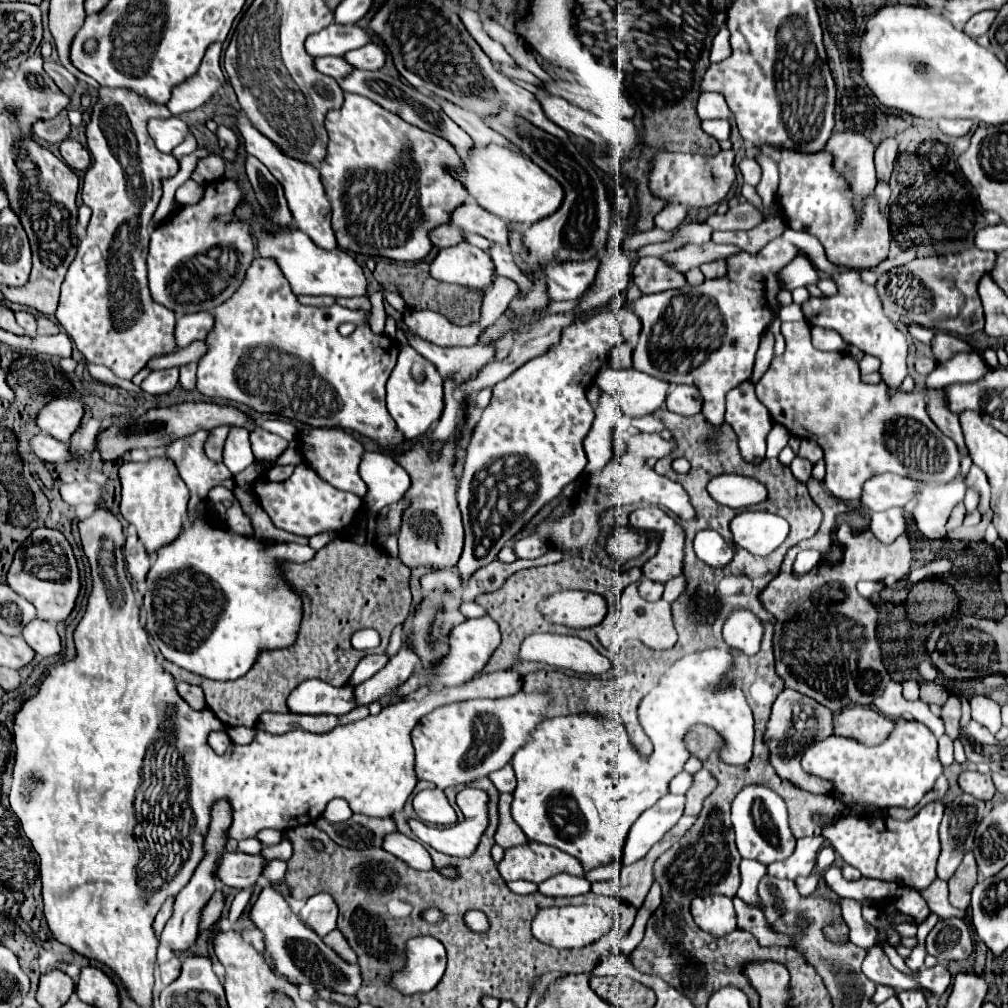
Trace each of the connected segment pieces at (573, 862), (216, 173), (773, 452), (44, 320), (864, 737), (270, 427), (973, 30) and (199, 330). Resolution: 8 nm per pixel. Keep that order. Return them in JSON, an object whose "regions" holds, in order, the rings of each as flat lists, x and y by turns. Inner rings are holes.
{"regions":[[[536,841,506,849,502,861,498,863,498,871,504,881,526,879,532,883,542,883,558,873,570,873,578,877,584,875,582,863,576,857,560,851,558,847,540,845]],[[208,155,204,159,198,159,196,169,192,171,192,181,200,183,204,187,206,183,220,179,222,173,224,173,224,161,218,155]],[[774,424,767,436,766,458,777,458,788,445,790,438,789,431,780,424]],[[37,314,35,317,37,321,37,335,56,335,60,331,58,325,52,319,40,314]],[[862,705,842,709,834,715,834,735,856,739,868,747,882,743,892,729,894,723,888,717]],[[274,419,274,421,264,421,264,423,262,423,262,429,280,435,280,437,286,439,286,441,292,441,292,439,296,437,296,433,298,433,298,429,296,429,292,423,288,423,288,421,278,421,278,419]],[[982,11,982,13,974,15,974,17,964,25,964,33,966,33,968,37,972,37,972,39,978,39,980,35,988,33,994,17,996,17,996,11]],[[202,311,202,313,194,313,194,315,184,315,176,321,176,345,178,347,188,347,194,341,202,341,208,331,212,329,214,319,210,313]]]}

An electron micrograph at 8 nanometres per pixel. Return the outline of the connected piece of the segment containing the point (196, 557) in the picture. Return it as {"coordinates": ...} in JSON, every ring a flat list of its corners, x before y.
{"coordinates":[[198,519,198,523,186,523,182,535,174,543,156,551,156,561,146,577,144,609,148,613,146,629,156,639,162,655,178,667,202,675,214,681,232,681,248,673,254,665,260,649,282,649,296,641,302,603,300,597,286,587,282,571,276,561,304,563,316,555,310,545,298,543,276,543,266,545,252,537,236,535,232,531,210,527]]}

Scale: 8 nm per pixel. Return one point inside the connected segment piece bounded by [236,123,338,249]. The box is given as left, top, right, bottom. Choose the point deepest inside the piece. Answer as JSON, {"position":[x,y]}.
{"position":[305,195]}

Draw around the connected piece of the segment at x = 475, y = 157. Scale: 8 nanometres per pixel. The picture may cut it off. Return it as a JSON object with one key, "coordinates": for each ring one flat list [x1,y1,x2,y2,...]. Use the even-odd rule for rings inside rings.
{"coordinates":[[494,143,486,147,474,145,474,151,462,157,462,165,448,171,454,179,460,179,460,183,466,187,470,197,474,197,474,201,480,207,484,207,492,215,506,219,508,223,518,221,532,225,552,215,560,207,564,197,562,187,554,177,546,175,546,171,538,169,538,165,534,165,520,153]]}

